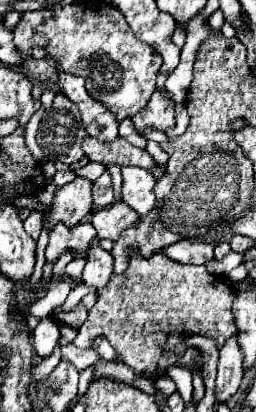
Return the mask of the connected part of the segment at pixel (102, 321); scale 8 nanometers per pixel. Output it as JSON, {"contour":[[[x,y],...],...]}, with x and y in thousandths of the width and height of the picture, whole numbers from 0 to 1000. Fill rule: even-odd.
{"contour":[[[512,607],[496,655],[480,665],[434,665],[418,694],[387,709],[379,738],[348,752],[348,777],[363,777],[371,791],[402,794],[402,816],[465,854],[473,874],[520,893],[527,908],[574,917],[645,913],[645,898],[668,883],[707,883],[738,898],[785,893],[785,854],[770,845],[738,840],[723,864],[691,874],[684,840],[762,811],[832,820],[855,840],[871,840],[887,820],[926,811],[902,757],[918,704],[887,689],[895,684],[879,675],[809,665],[801,646],[699,641],[652,626],[637,612],[559,626]],[[668,772],[699,777],[723,801],[668,801]],[[637,850],[652,850],[652,859],[637,859]]]}

